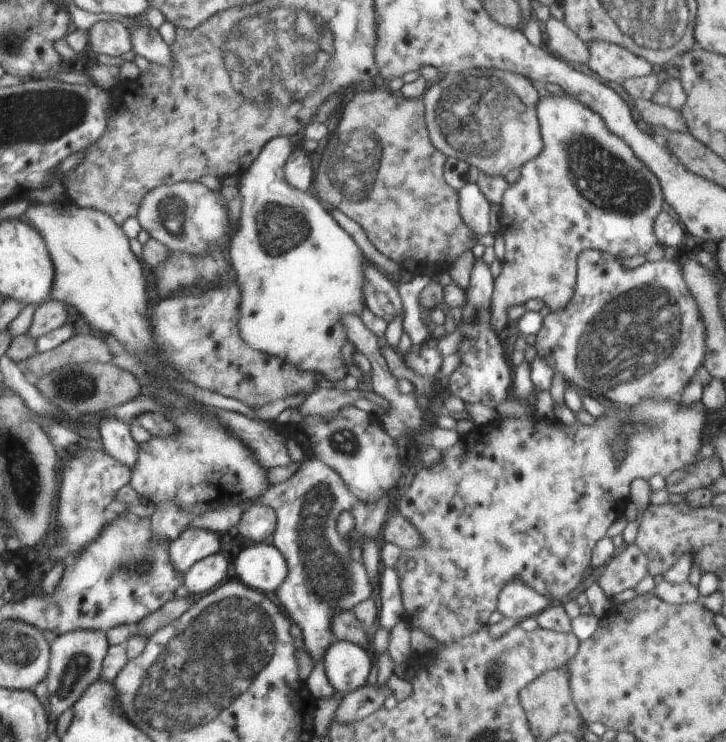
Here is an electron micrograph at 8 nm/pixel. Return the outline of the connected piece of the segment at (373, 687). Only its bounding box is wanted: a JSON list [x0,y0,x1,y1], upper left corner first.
[334,684,391,724]

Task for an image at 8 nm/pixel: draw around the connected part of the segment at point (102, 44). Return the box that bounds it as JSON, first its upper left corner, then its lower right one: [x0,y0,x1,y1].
[89,19,134,56]

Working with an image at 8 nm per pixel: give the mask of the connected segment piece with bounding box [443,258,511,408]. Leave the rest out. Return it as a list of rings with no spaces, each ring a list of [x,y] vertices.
[[[480,258],[475,262],[475,268],[471,268],[471,274],[467,288],[464,290],[463,306],[456,312],[456,327],[461,334],[461,342],[457,348],[459,365],[443,380],[450,394],[462,400],[464,404],[479,403],[489,408],[495,408],[507,398],[509,390],[509,368],[503,360],[501,346],[497,342],[496,332],[489,326],[489,298],[491,298],[491,286],[494,286],[493,276],[489,272],[489,265]]]

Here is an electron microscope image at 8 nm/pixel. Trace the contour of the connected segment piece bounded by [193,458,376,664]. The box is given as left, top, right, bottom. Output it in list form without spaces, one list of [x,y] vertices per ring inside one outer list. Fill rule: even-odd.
[[[307,458],[297,476],[269,486],[263,496],[243,504],[230,503],[194,517],[193,526],[197,528],[225,532],[237,528],[244,511],[253,505],[266,504],[276,510],[278,524],[272,542],[286,555],[289,572],[274,598],[300,628],[304,650],[313,664],[322,662],[327,647],[334,641],[331,618],[339,612],[351,611],[358,602],[376,594],[363,564],[349,557],[349,539],[340,535],[336,527],[337,518],[351,508],[354,500],[346,483],[331,467]]]

